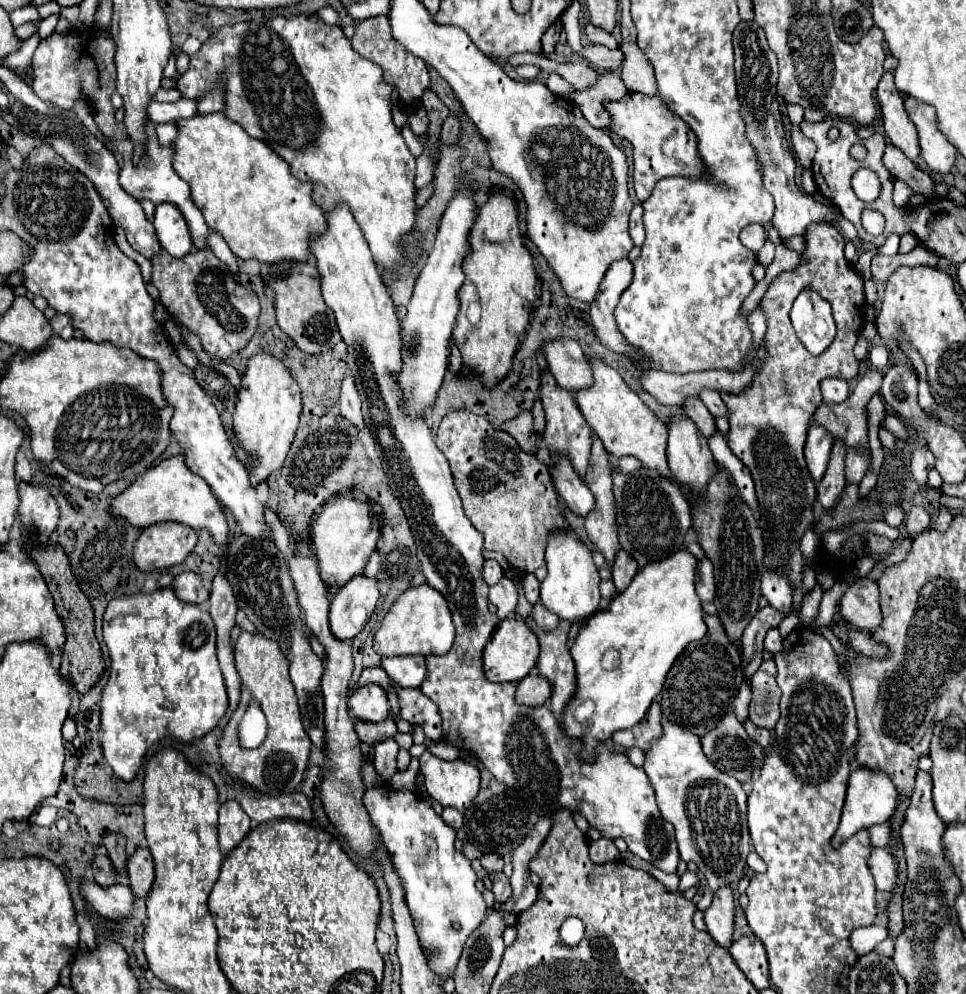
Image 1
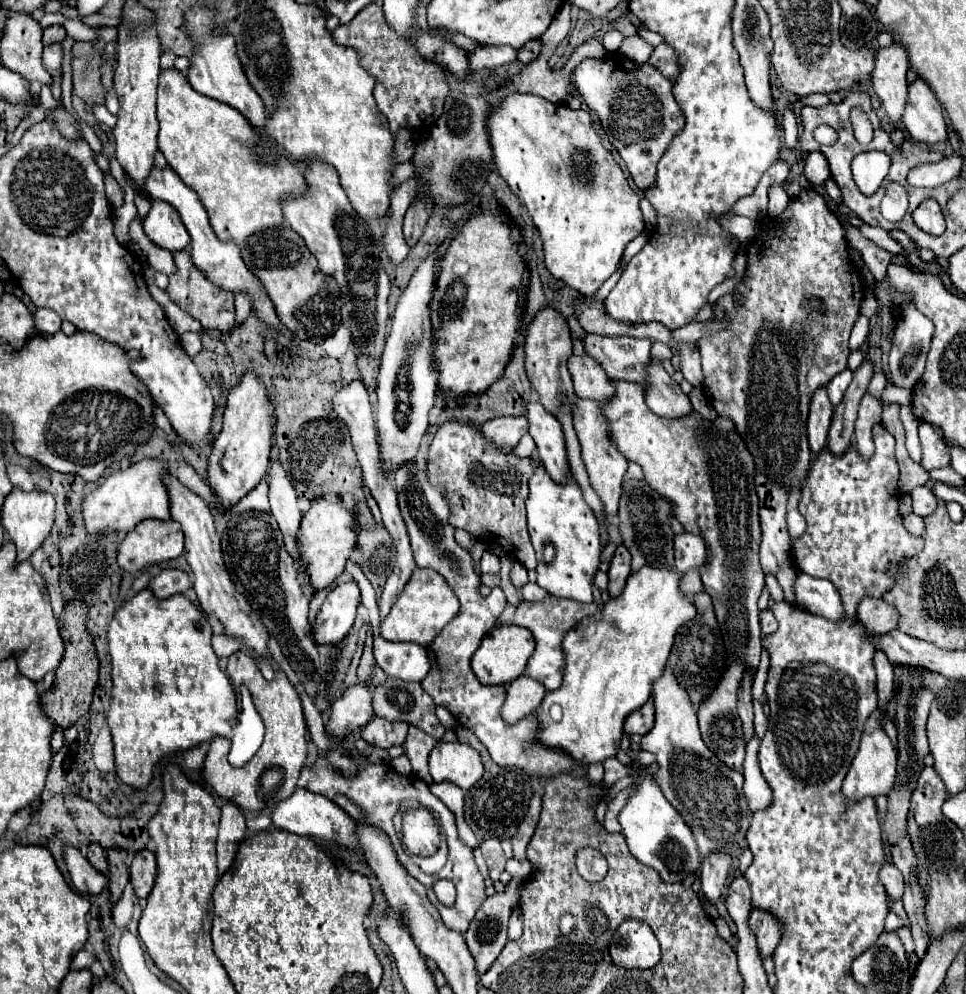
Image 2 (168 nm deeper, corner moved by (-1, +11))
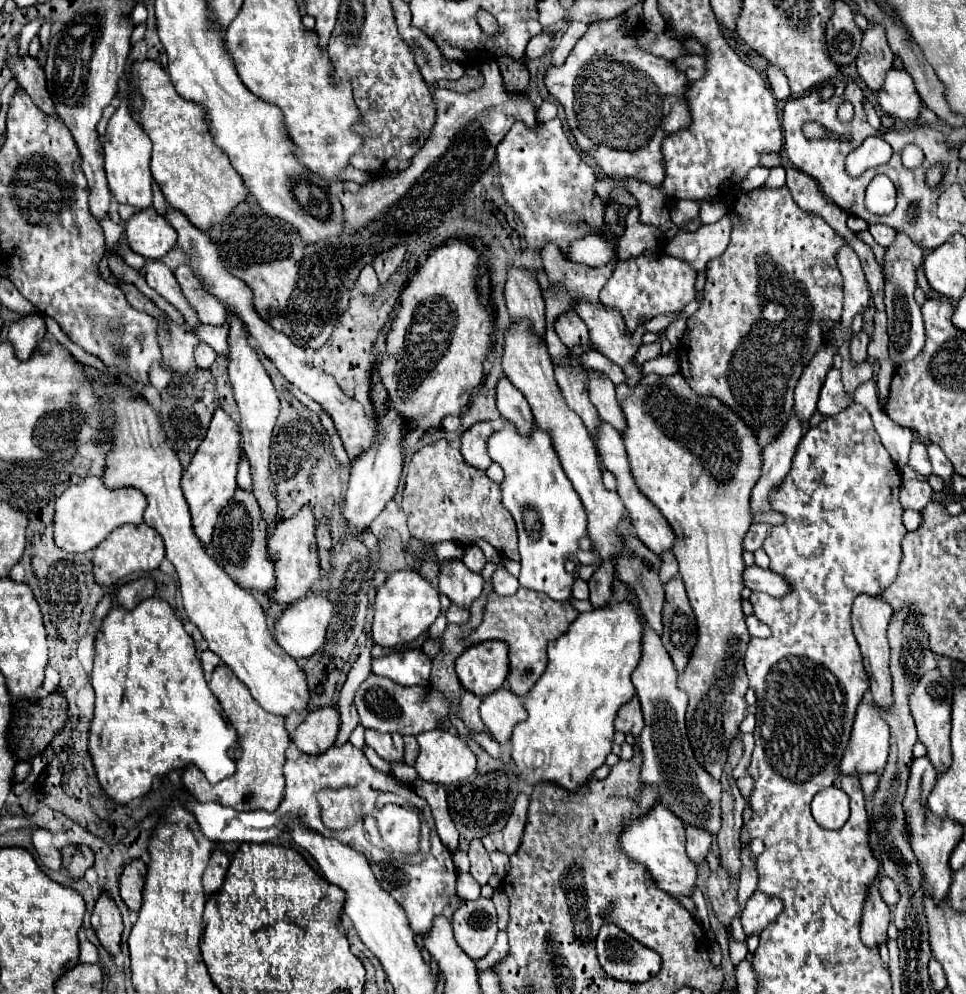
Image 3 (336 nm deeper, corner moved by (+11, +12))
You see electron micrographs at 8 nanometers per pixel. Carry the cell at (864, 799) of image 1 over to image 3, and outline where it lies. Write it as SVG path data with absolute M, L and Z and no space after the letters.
M863 698L863 702L857 708L853 732L845 748L843 760L839 764L839 770L845 776L881 772L887 762L887 754L889 726L881 718L879 708L869 698Z

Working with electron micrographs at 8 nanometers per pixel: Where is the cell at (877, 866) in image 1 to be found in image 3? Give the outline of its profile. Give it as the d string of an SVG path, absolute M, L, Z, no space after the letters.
M881 878L879 880L879 892L881 892L881 898L885 900L885 904L887 906L895 906L897 904L897 898L899 898L899 892L897 892L897 886L895 886L895 882L891 880L891 878Z

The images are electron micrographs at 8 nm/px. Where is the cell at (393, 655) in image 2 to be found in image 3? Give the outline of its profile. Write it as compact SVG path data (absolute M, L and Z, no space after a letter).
M407 648L375 658L371 670L401 686L429 686L431 660L421 648Z

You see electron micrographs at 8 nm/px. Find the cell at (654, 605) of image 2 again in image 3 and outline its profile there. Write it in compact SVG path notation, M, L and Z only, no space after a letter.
M623 600L579 614L561 638L549 642L547 670L541 680L529 690L525 700L529 716L515 726L511 738L511 756L517 764L521 778L525 778L529 784L555 782L559 786L565 786L567 790L577 790L585 782L585 778L591 778L593 770L605 762L613 746L615 714L635 696L631 672L641 662L641 638L641 612L637 606L633 606L631 600Z

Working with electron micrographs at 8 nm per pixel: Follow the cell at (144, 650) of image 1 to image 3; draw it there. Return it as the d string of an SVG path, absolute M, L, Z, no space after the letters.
M149 598L145 602L141 602L139 606L135 606L133 610L121 610L121 606L113 606L109 610L109 614L105 616L103 624L101 624L101 632L97 632L95 638L95 666L91 672L91 684L95 690L95 718L91 722L91 738L89 738L89 752L95 764L95 772L97 772L97 780L101 784L101 788L119 804L129 804L135 798L141 798L149 792L151 782L155 776L163 776L167 774L171 768L185 768L189 764L195 764L209 782L219 782L227 776L231 776L235 772L235 760L231 758L229 750L233 746L233 740L227 738L225 730L229 730L231 726L227 724L227 720L223 720L221 714L221 704L217 702L217 698L213 696L213 692L207 686L207 680L203 678L203 668L201 662L197 658L197 650L195 650L195 642L193 638L185 632L183 622L177 618L175 610L161 598Z

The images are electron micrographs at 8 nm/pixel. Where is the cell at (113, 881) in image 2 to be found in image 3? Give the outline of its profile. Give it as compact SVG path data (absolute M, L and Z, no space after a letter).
M103 892L95 904L95 910L91 914L91 926L99 942L105 946L105 950L111 956L117 954L121 932L123 932L123 922L121 922L121 914L119 914L115 900L107 892Z

